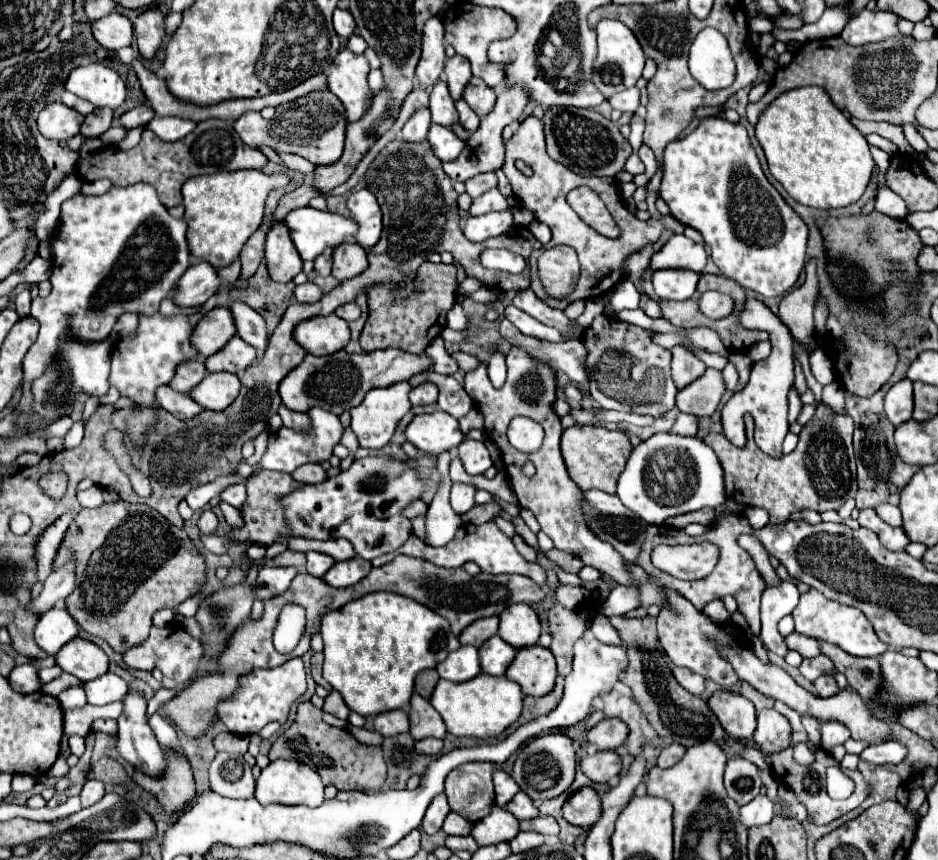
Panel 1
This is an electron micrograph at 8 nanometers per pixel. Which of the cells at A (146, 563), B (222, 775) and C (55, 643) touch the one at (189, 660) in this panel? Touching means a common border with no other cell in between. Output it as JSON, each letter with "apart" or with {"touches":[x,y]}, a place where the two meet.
{"A":{"touches":[139,643]},"B":"apart","C":"apart"}

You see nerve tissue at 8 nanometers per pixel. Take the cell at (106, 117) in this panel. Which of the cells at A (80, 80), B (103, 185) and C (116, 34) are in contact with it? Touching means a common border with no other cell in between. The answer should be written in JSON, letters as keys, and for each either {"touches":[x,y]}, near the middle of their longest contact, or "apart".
{"A":{"touches":[105,106]},"B":"apart","C":"apart"}

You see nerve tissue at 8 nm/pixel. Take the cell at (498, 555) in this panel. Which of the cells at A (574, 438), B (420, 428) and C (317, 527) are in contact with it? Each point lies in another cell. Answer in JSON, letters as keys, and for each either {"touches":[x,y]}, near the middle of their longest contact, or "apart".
{"A":"apart","B":"apart","C":{"touches":[392,551]}}

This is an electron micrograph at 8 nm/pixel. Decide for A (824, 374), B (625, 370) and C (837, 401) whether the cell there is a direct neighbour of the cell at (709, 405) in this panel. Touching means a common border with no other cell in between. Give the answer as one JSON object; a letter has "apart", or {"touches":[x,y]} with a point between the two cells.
{"A":"apart","B":{"touches":[676,398]},"C":"apart"}

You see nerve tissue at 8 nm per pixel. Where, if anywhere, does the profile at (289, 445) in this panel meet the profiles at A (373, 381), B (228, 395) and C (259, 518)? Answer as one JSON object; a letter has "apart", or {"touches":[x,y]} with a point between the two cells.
{"A":{"touches":[323,409]},"B":"apart","C":{"touches":[277,470]}}

